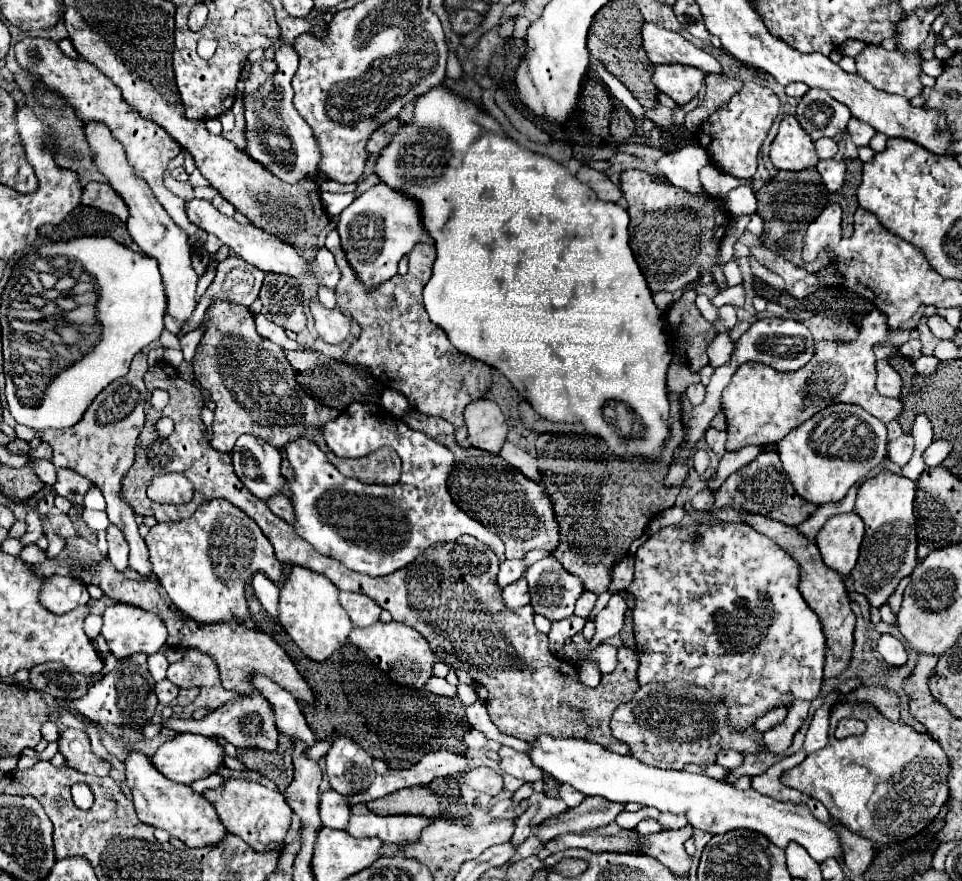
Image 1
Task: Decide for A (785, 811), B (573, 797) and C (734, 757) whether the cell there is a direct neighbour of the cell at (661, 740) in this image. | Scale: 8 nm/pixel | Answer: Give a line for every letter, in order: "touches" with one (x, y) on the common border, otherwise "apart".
A: touches (653, 765)
B: apart
C: touches (726, 749)

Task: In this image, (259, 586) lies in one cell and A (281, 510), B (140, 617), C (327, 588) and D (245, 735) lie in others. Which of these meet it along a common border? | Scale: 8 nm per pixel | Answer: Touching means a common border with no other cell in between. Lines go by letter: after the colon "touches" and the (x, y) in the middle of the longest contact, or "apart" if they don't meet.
A: apart
B: apart
C: touches (278, 603)
D: apart

